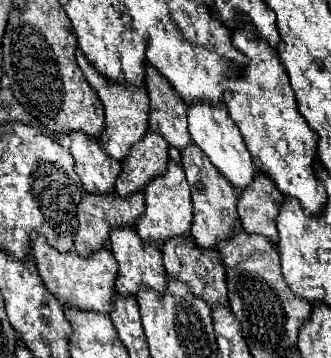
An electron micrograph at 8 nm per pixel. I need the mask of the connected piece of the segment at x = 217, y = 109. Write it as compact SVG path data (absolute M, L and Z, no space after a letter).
M191 104L187 108L187 120L189 120L189 132L193 142L207 154L211 164L221 172L221 176L227 178L227 182L235 190L245 190L253 178L255 178L255 166L251 160L251 154L241 138L239 128L231 120L225 104L221 106L205 106L205 104Z

